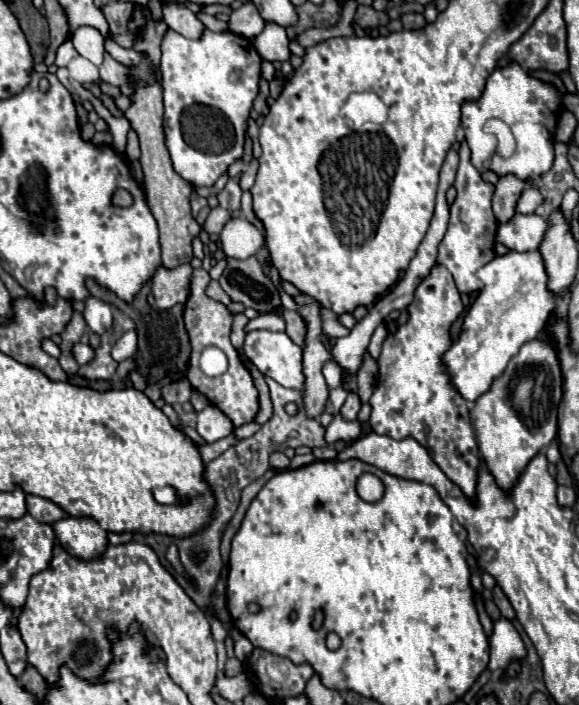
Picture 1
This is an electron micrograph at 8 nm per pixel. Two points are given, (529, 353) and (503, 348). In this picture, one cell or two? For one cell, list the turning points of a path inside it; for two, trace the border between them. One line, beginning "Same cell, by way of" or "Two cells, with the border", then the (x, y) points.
Two cells, with the border (475, 403), (482, 394), (490, 391), (494, 380), (497, 380), (504, 374), (510, 360), (518, 354), (520, 348), (525, 343), (538, 339), (542, 335)

